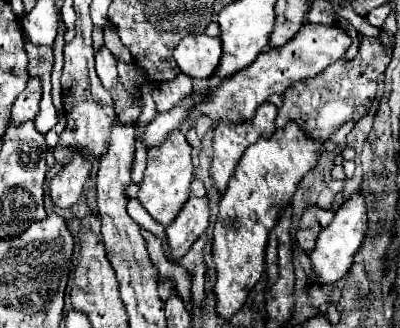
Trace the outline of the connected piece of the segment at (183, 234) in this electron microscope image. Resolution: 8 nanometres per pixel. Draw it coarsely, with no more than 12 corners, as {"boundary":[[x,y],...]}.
{"boundary":[[189,198],[167,226],[173,258],[187,254],[209,224],[209,198]]}

